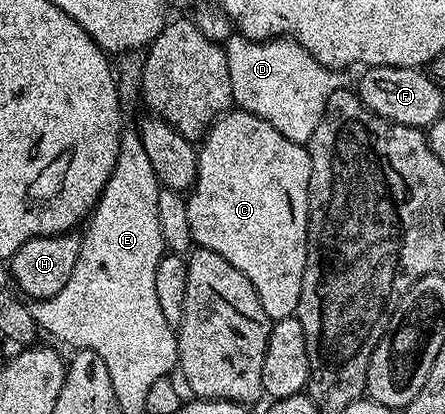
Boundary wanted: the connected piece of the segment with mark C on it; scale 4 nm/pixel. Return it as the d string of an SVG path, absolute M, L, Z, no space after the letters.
M231 109L220 115L211 124L211 128L207 130L206 135L201 140L201 146L198 148L197 154L199 164L197 165L195 186L191 188L186 196L192 244L195 247L213 249L213 253L221 253L221 257L225 257L225 261L229 261L234 267L241 269L245 273L245 277L249 277L253 289L257 289L257 297L261 297L261 309L265 309L265 313L272 321L292 318L299 310L301 281L307 264L307 190L309 189L309 177L311 176L311 158L306 146L289 141L289 137L281 137L281 133L277 133L277 129L273 129L273 125L269 125L269 121L261 121L261 117L257 117L253 113Z

